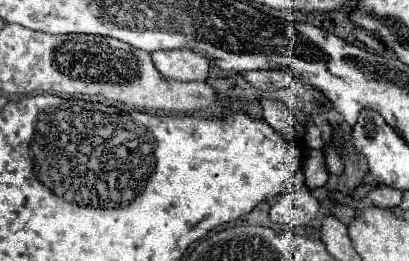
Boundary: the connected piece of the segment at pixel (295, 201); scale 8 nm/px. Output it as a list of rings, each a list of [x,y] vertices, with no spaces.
[[[301,188],[297,192],[287,192],[283,194],[269,212],[271,222],[283,224],[283,226],[303,226],[311,222],[319,212],[319,202],[311,196],[307,188]]]

